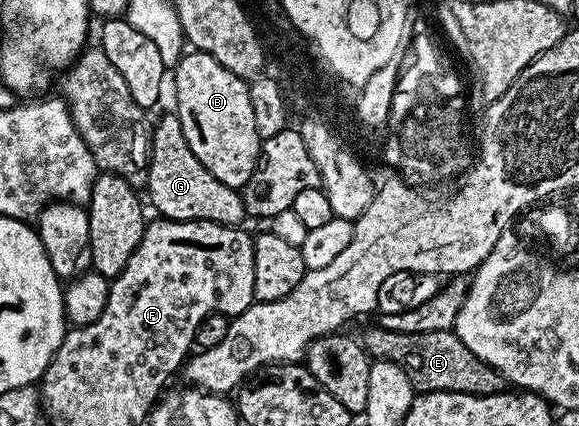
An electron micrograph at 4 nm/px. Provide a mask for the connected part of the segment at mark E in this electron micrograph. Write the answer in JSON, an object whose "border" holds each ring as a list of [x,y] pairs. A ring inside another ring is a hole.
{"border":[[[374,326],[366,334],[363,344],[374,353],[374,357],[395,362],[407,374],[411,386],[418,393],[423,392],[458,392],[472,396],[490,396],[506,391],[507,381],[490,364],[483,362],[450,331],[401,333],[389,332],[380,326]]]}

